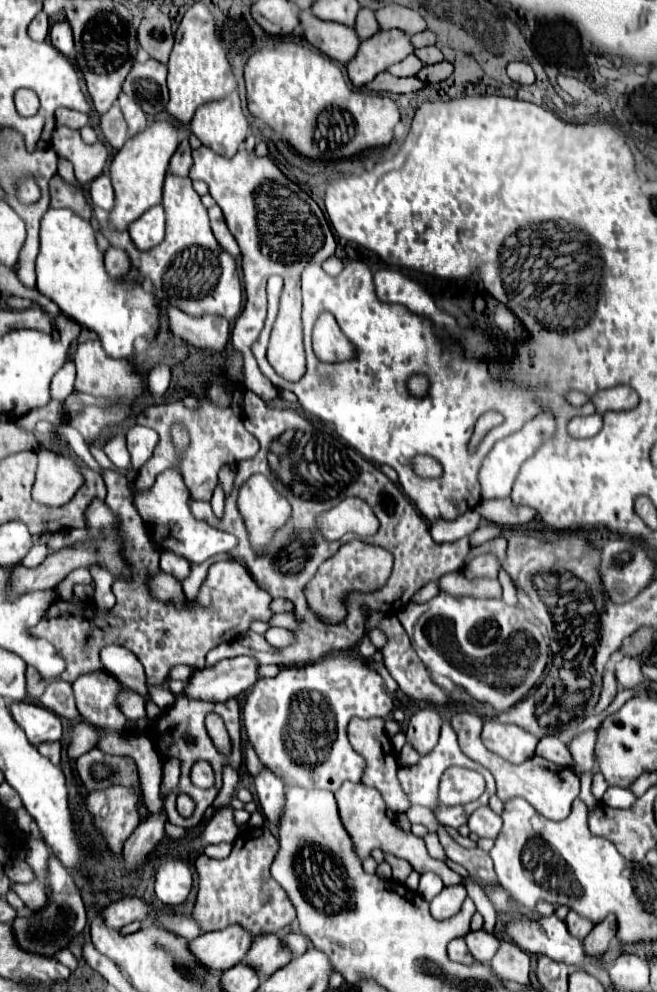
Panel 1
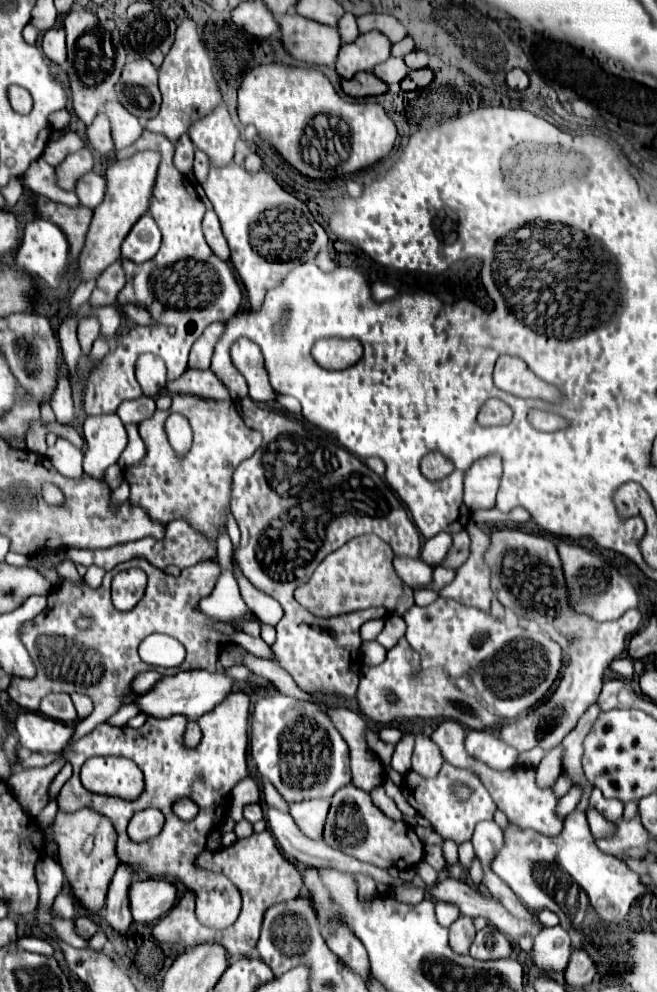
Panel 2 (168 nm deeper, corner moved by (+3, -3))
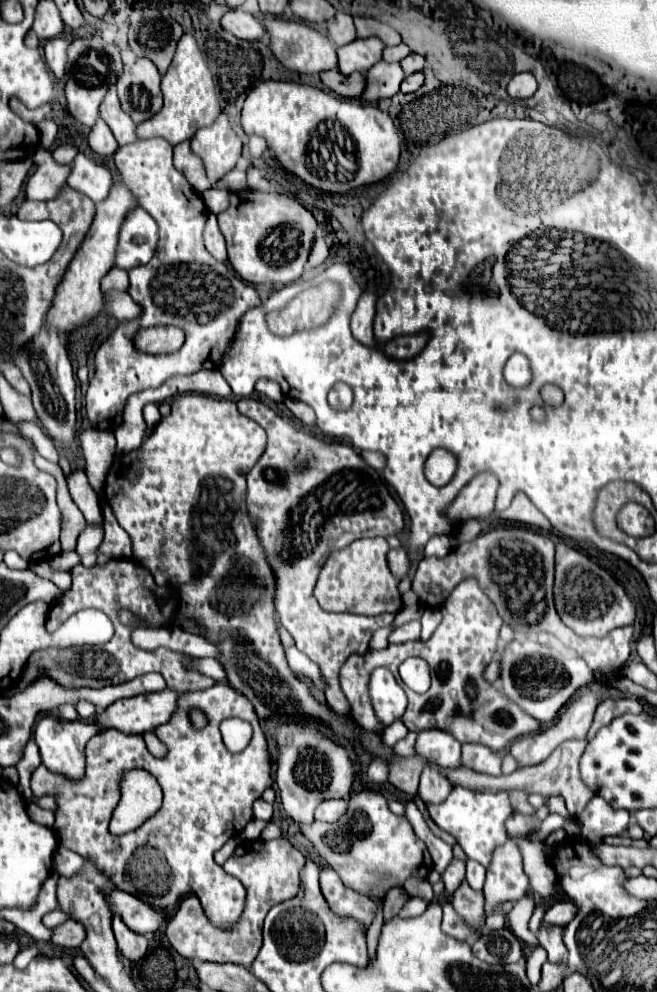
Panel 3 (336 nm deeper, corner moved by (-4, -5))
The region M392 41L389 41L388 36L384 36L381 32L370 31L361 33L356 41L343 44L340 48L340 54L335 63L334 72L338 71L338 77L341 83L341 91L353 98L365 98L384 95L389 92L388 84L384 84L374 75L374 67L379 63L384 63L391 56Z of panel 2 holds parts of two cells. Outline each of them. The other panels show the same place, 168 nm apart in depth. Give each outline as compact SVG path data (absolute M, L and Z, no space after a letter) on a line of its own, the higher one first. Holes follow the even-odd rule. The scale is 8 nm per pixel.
M374 30L368 33L361 33L356 38L356 41L342 45L333 71L338 71L336 77L347 80L352 79L360 72L373 72L376 65L384 63L391 56L392 47L392 41L389 41L388 36L384 36L381 32Z
M360 72L352 79L338 78L341 83L341 91L353 98L365 98L384 95L389 92L388 84L384 84L374 75L374 72Z

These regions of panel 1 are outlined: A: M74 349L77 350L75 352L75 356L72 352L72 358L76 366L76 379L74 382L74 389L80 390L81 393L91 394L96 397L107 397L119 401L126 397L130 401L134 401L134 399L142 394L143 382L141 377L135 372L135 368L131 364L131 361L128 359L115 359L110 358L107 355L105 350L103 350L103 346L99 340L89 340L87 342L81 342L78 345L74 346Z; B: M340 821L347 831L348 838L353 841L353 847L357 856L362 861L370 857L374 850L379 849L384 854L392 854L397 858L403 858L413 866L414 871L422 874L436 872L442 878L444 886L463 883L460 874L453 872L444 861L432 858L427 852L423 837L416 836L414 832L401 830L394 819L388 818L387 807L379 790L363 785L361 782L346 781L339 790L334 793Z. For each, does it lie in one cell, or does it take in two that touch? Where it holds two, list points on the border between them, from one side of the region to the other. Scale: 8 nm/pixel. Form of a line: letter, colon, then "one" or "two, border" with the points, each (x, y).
A: one
B: one

